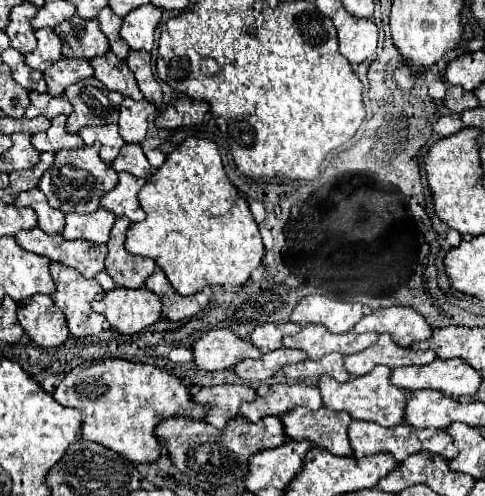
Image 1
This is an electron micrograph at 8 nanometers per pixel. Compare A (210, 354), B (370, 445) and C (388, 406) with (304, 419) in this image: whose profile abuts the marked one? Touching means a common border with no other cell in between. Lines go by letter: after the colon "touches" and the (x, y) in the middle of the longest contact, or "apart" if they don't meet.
A: apart
B: touches (348, 439)
C: touches (337, 411)

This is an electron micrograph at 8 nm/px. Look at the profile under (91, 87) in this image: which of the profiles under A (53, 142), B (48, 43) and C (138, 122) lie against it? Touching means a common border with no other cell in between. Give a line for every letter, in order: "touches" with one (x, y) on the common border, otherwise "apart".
A: touches (66, 129)
B: apart
C: touches (119, 110)

